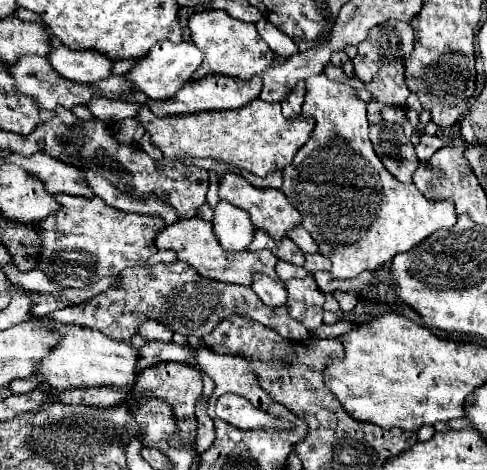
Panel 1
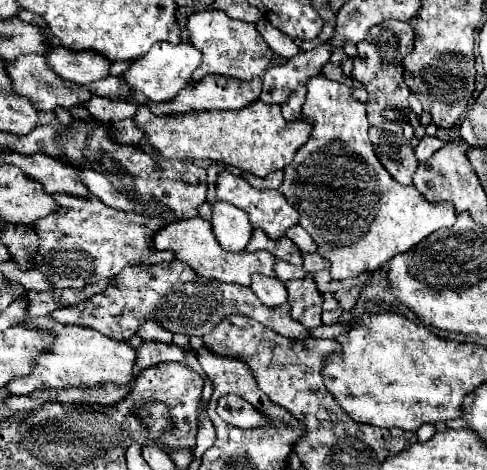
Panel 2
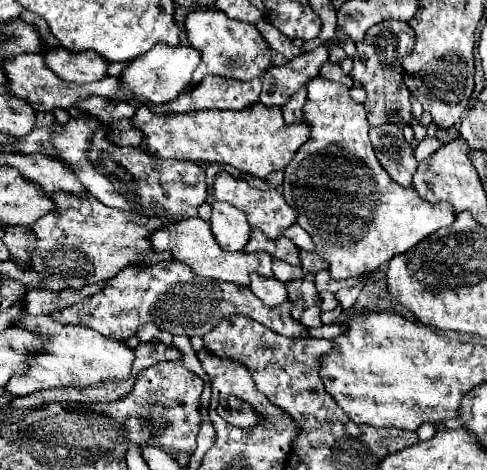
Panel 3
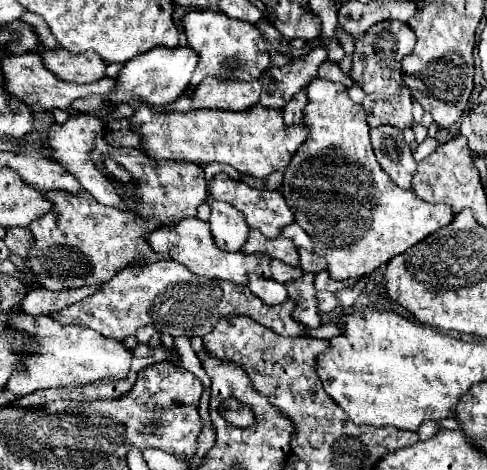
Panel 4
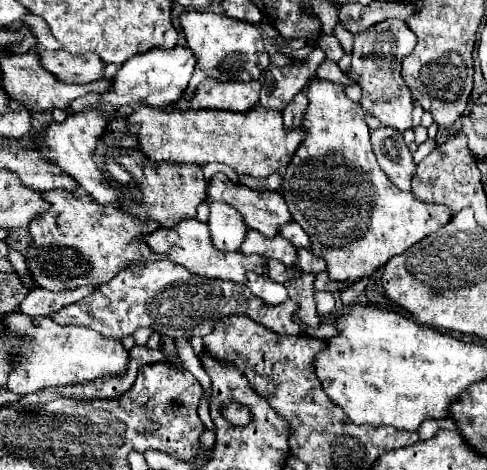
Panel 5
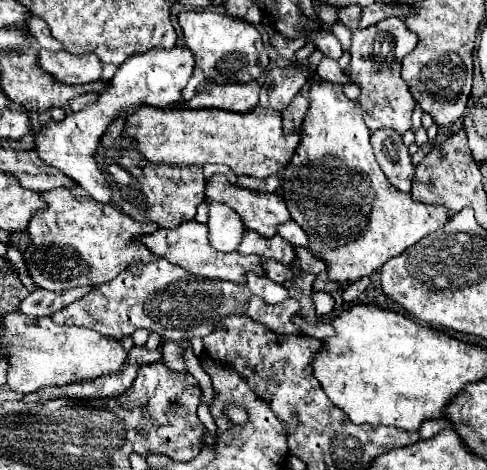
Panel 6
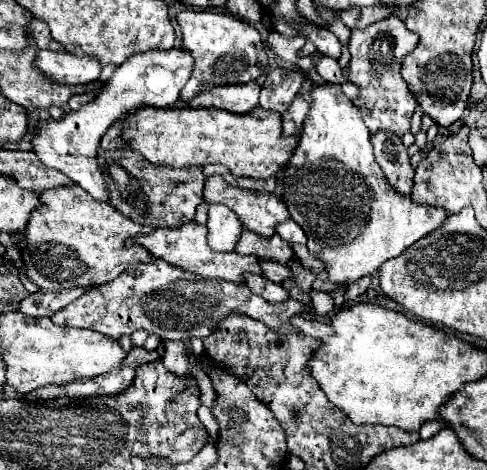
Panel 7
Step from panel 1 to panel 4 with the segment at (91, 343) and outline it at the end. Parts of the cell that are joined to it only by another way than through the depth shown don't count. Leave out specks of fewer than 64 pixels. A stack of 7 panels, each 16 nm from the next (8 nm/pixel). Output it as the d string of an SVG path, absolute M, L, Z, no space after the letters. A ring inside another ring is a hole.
M20 314L10 320L10 328L20 328L38 336L40 346L28 354L26 370L10 376L6 390L16 396L26 396L42 388L64 388L64 386L88 386L100 380L124 380L128 378L132 364L132 350L120 340L100 336L100 332L84 326L62 326L50 316Z

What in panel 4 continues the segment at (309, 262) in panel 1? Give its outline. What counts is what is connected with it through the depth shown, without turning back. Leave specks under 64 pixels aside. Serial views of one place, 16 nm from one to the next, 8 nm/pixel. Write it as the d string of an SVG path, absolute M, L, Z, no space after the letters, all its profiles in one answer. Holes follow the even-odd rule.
M300 250L300 266L312 274L320 272L320 268L326 268L326 264L320 260L320 256L316 256L314 252L306 252L306 250Z

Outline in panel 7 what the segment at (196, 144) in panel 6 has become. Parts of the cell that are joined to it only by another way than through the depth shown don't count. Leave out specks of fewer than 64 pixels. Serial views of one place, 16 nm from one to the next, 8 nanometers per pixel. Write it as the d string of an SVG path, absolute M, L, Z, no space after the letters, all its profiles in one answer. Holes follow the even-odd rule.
M260 106L244 116L218 108L140 108L140 112L126 116L122 138L130 140L132 150L156 166L224 164L234 176L250 178L270 178L280 172L300 142L298 134L284 136L280 114Z

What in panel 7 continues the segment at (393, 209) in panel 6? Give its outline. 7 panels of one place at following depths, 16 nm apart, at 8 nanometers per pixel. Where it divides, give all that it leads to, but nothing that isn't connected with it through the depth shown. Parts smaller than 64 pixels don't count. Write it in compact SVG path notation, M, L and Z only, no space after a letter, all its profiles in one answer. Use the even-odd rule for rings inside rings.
M312 84L310 98L310 112L304 120L300 142L284 170L282 198L292 220L298 222L308 236L308 252L324 262L328 278L336 284L350 284L362 276L370 276L380 268L380 264L400 256L408 246L440 228L448 218L448 212L444 212L444 208L416 204L410 196L400 196L400 192L388 184L384 172L374 160L370 132L360 110L344 96L340 84Z

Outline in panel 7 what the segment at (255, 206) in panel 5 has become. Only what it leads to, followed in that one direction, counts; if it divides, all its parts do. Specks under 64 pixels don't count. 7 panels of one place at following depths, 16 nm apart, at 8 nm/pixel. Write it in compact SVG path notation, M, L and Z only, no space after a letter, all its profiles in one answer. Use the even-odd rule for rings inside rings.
M224 176L206 178L204 202L208 202L208 204L214 204L214 202L226 204L228 208L232 208L240 216L244 228L248 228L248 230L252 230L252 232L256 232L260 236L274 236L276 234L276 224L280 224L280 220L288 220L290 218L282 198L278 198L274 194L268 194L268 192L252 192L252 190L242 190L238 186L230 186L224 180Z

